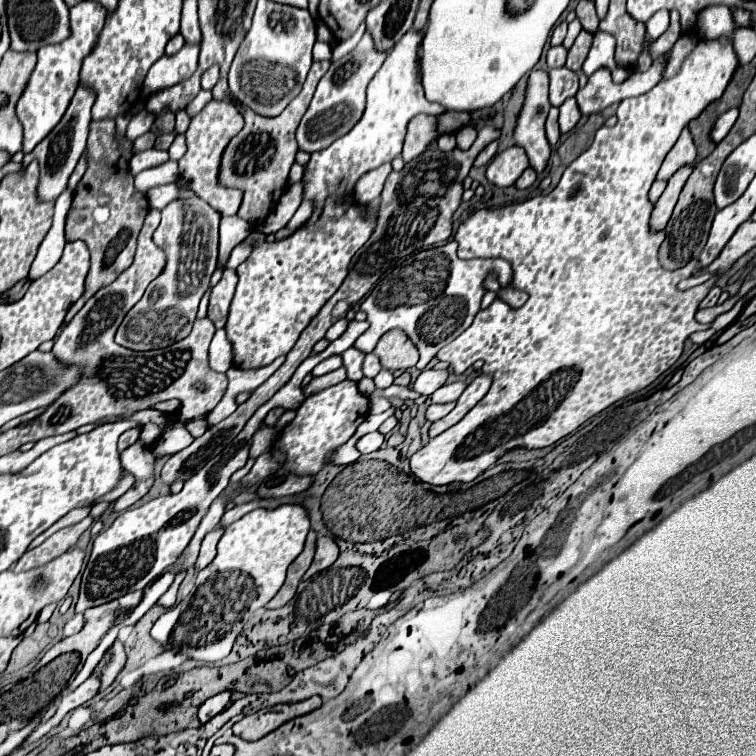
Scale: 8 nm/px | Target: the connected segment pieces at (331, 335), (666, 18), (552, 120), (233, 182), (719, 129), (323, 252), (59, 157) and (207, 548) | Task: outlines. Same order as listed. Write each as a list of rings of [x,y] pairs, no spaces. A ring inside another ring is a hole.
[[[342,318],[335,322],[326,332],[325,338],[331,342],[340,337],[347,328],[349,321],[346,318]]]
[[[659,10],[657,11],[645,25],[647,25],[647,35],[651,37],[651,39],[655,39],[655,37],[659,37],[662,35],[670,22],[670,16],[668,10]]]
[[[551,107],[549,117],[547,117],[547,123],[545,123],[547,139],[549,139],[551,145],[557,145],[557,141],[559,141],[559,123],[557,123],[557,115],[559,115],[559,109],[557,109],[557,107]]]
[[[315,42],[313,61],[317,61],[317,63],[311,65],[311,71],[307,75],[307,81],[305,81],[301,93],[285,107],[285,111],[281,115],[261,117],[255,111],[241,107],[244,127],[229,141],[229,145],[225,147],[225,153],[221,155],[221,173],[217,179],[221,181],[221,185],[229,185],[233,189],[237,187],[243,191],[243,203],[239,209],[239,217],[245,219],[251,227],[259,227],[265,223],[265,217],[269,213],[273,213],[277,201],[281,199],[281,193],[287,187],[287,173],[289,173],[289,167],[293,165],[295,153],[297,153],[295,129],[311,103],[311,97],[315,93],[319,79],[327,73],[329,65],[331,65],[329,61],[319,61],[319,59],[331,59],[329,43]]]
[[[729,109],[727,113],[723,113],[723,115],[715,121],[713,131],[711,131],[713,141],[717,141],[717,143],[719,143],[719,141],[729,133],[729,129],[733,127],[733,123],[737,121],[737,115],[739,115],[739,109]]]
[[[407,31],[403,35],[371,79],[365,113],[359,123],[327,149],[311,153],[303,171],[303,201],[313,201],[309,221],[281,241],[259,243],[249,259],[237,267],[239,283],[225,325],[227,339],[233,345],[233,365],[237,369],[259,369],[291,351],[301,331],[341,287],[351,257],[375,229],[377,207],[357,203],[353,195],[355,183],[367,171],[401,155],[407,125],[415,115],[437,116],[446,111],[423,95],[417,73],[417,49],[421,39],[421,31]]]
[[[79,87],[58,125],[33,149],[33,153],[27,153],[23,157],[23,161],[27,159],[25,163],[31,163],[33,159],[39,161],[39,185],[37,185],[39,201],[55,201],[67,189],[69,175],[73,173],[79,157],[85,151],[93,101],[95,101],[95,93],[91,89]],[[41,179],[45,179],[45,181],[41,181]]]
[[[221,527],[213,529],[211,533],[207,533],[207,537],[205,537],[203,543],[201,543],[201,553],[199,553],[199,557],[197,557],[197,563],[195,563],[195,569],[197,569],[197,571],[205,569],[205,567],[213,561],[213,557],[217,555],[215,547],[217,547],[217,541],[221,539],[221,535],[223,535],[223,529],[221,529]]]

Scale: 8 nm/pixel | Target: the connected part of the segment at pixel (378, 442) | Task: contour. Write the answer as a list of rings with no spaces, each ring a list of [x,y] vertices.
[[[373,431],[373,433],[363,435],[363,437],[357,441],[357,449],[359,449],[361,453],[371,453],[371,451],[377,451],[383,443],[385,443],[385,435],[379,433],[379,431]]]

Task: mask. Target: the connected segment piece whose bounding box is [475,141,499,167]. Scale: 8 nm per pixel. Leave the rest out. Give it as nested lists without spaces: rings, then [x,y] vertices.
[[[491,141],[491,143],[479,153],[479,157],[475,159],[475,165],[477,165],[477,167],[479,167],[479,165],[487,165],[487,163],[493,159],[493,155],[497,153],[497,145],[499,145],[497,141]]]

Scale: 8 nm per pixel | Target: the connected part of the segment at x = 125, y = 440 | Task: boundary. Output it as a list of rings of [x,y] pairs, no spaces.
[[[133,427],[133,429],[129,429],[129,431],[125,431],[118,440],[118,451],[119,454],[123,449],[129,447],[129,445],[133,444],[133,441],[139,437],[139,433],[141,433],[141,427]]]

